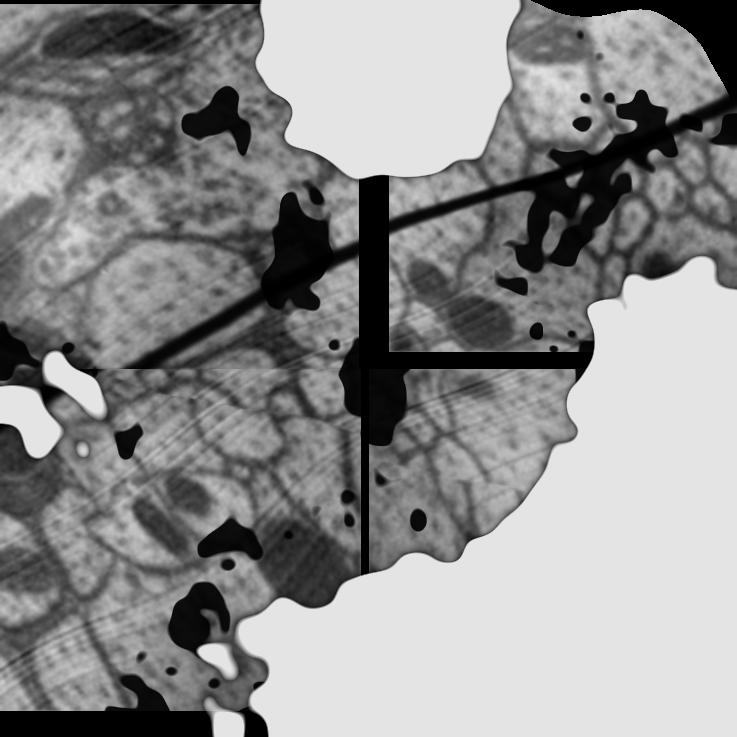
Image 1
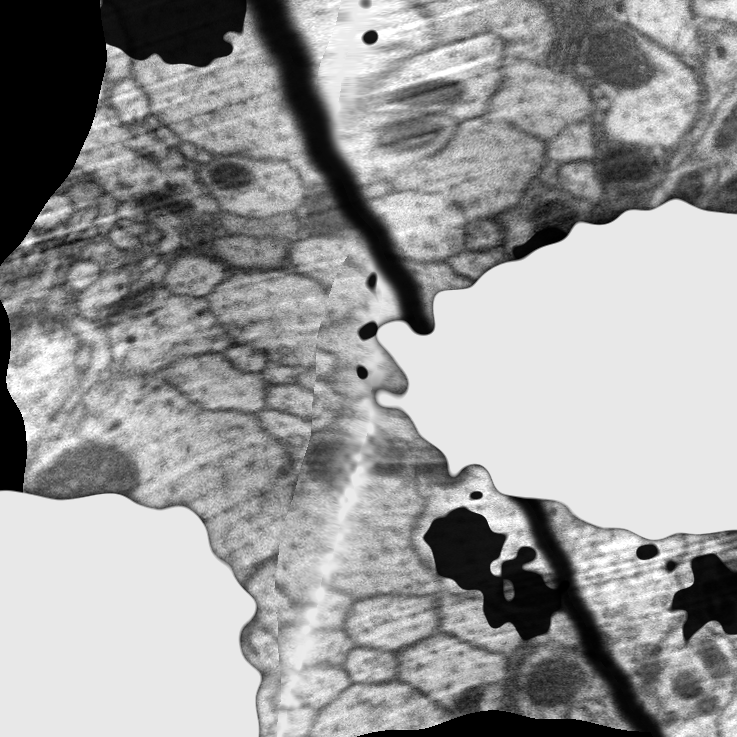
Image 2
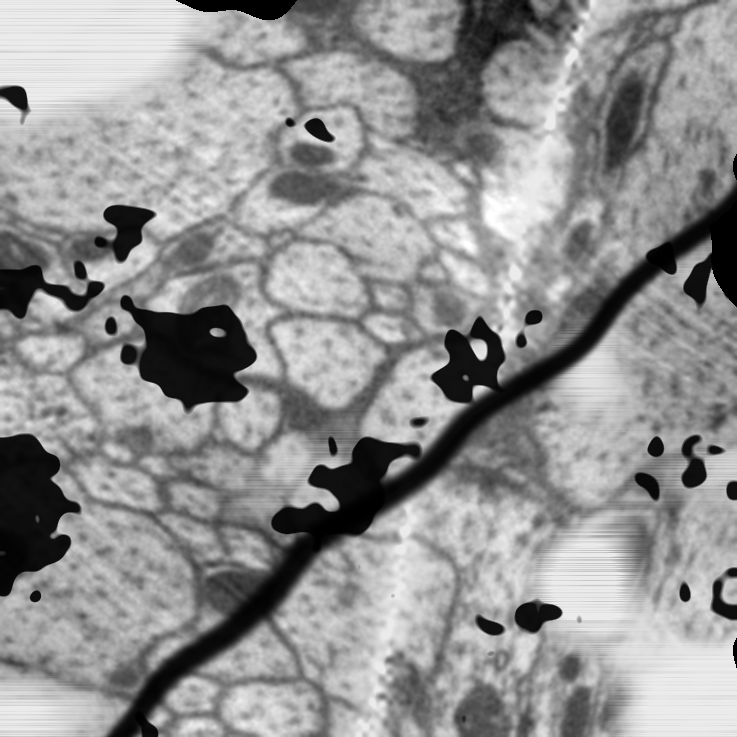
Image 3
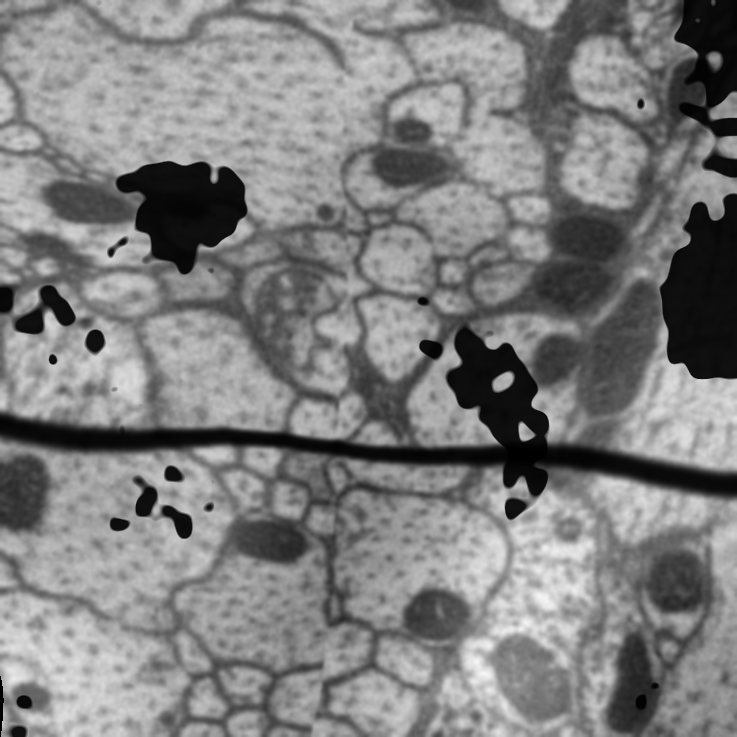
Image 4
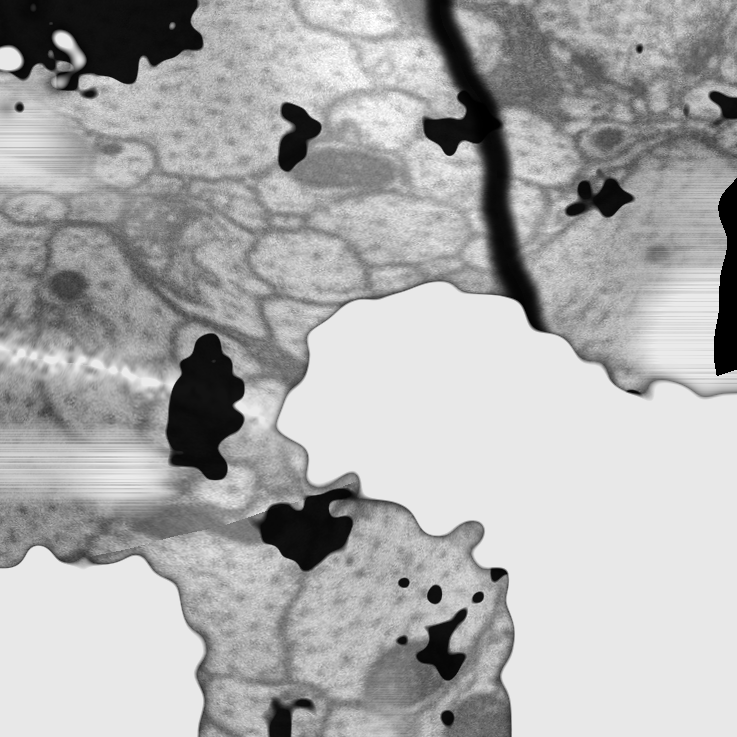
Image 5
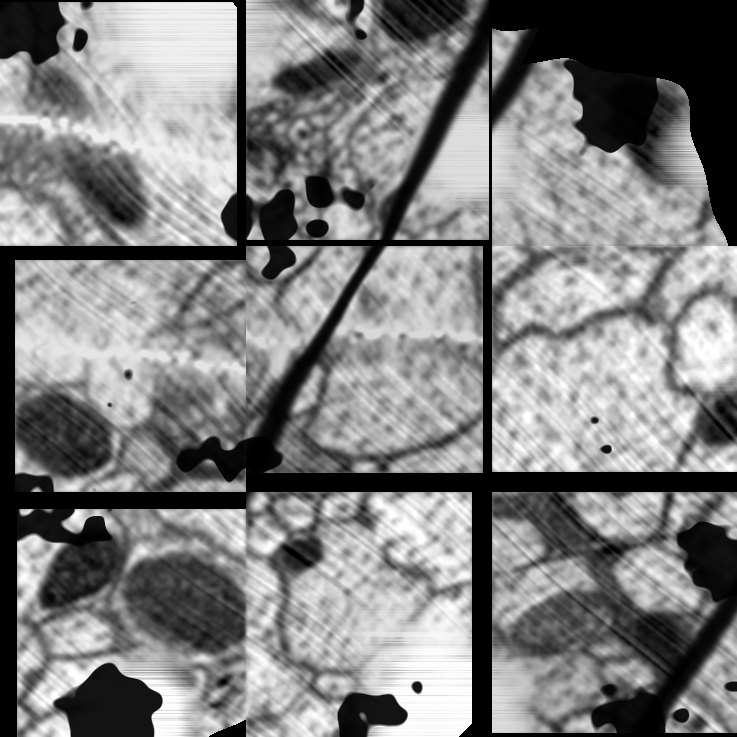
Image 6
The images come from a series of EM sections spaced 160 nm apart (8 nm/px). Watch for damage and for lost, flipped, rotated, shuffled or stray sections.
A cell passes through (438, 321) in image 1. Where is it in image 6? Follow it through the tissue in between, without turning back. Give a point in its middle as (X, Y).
(342, 503)

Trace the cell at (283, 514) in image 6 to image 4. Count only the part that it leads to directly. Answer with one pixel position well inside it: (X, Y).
(287, 500)

